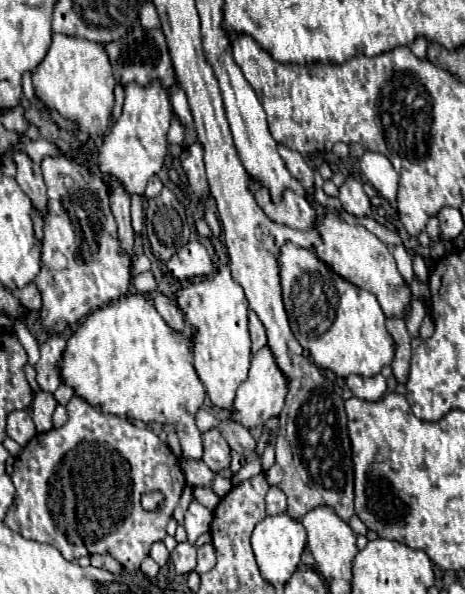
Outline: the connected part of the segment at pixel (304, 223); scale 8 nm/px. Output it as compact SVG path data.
M249 180L249 186L251 186L251 192L255 194L255 200L259 202L263 212L273 222L285 224L285 226L295 228L295 230L309 230L315 224L317 212L305 196L299 196L293 190L285 190L283 200L279 204L273 204L267 190L263 190L263 186L259 186L253 180Z

